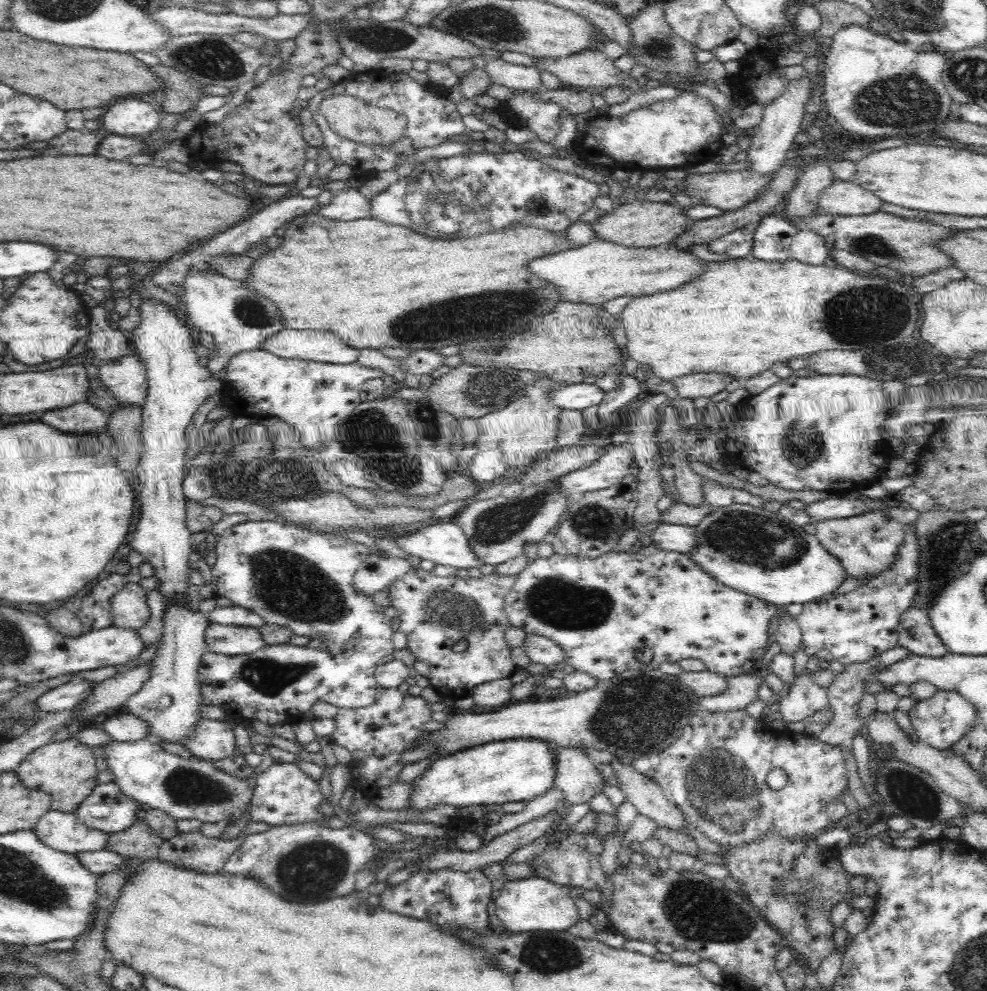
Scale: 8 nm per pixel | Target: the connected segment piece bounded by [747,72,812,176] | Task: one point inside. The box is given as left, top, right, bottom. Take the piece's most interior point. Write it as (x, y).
(774, 136)

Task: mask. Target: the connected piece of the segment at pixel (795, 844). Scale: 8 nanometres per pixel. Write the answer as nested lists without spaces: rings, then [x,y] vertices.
[[[770,831],[770,836],[764,836],[752,842],[742,844],[734,848],[725,848],[725,866],[729,870],[729,876],[741,882],[741,893],[750,899],[761,916],[786,938],[786,943],[796,952],[800,952],[808,972],[816,972],[826,956],[830,956],[835,950],[833,943],[834,925],[831,923],[835,907],[842,902],[849,902],[850,876],[844,870],[839,859],[837,848],[819,847],[816,841],[804,840],[803,837],[784,838],[778,836],[778,832]]]

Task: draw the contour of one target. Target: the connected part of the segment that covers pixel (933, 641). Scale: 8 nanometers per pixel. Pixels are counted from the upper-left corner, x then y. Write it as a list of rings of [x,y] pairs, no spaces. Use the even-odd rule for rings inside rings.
[[[908,607],[900,616],[897,626],[899,646],[906,648],[908,653],[918,656],[940,658],[948,653],[946,644],[940,641],[926,611],[920,607]]]

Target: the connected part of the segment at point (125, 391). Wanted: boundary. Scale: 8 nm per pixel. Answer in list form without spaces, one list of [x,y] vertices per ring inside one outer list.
[[[134,352],[118,357],[116,360],[107,360],[99,368],[99,379],[104,386],[113,394],[113,397],[122,405],[134,405],[140,408],[147,395],[146,369],[140,361],[140,357]]]

